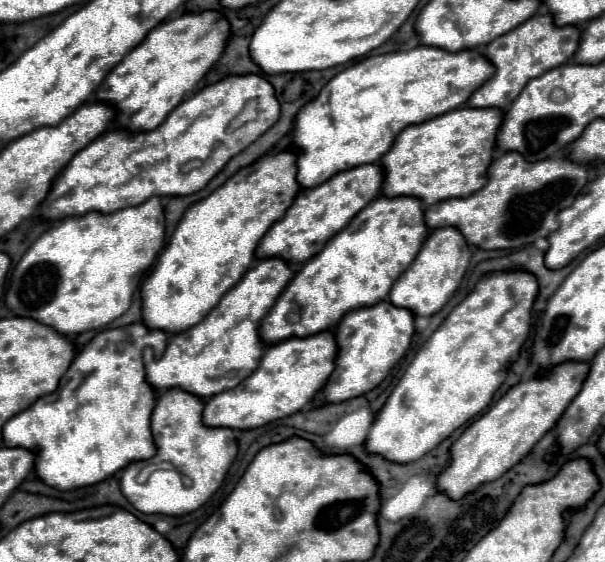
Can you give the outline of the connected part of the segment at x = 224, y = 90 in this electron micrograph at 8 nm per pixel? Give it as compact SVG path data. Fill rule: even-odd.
M230 75L214 85L208 85L194 93L188 101L180 103L166 121L154 131L110 131L98 137L94 143L78 151L74 159L56 175L46 199L40 203L42 219L64 219L64 217L80 217L90 211L96 213L114 213L122 207L132 207L144 203L150 197L168 197L168 195L190 195L206 187L206 183L242 149L246 149L252 141L256 141L262 133L266 133L280 115L280 105L274 97L274 87L262 75ZM248 101L258 101L258 117L254 121L244 123L242 127L228 131L230 121L238 117Z

